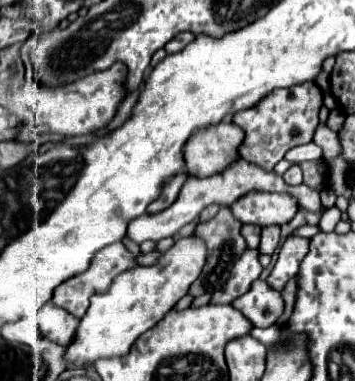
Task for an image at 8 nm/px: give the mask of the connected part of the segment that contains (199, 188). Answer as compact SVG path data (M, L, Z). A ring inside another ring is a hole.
M236 159L236 161L232 161L226 169L222 169L222 173L218 173L218 175L214 175L214 177L204 177L204 179L200 179L200 177L190 175L190 177L186 179L186 183L184 183L184 187L182 187L182 191L180 191L180 195L178 195L178 199L174 201L172 207L168 207L166 211L160 211L160 213L156 213L156 215L144 213L144 215L132 219L130 225L128 225L128 233L126 233L126 235L128 235L134 243L142 243L142 241L148 241L148 239L160 241L160 239L166 239L166 237L174 237L184 225L196 221L204 207L214 205L214 203L216 203L216 205L224 205L224 207L226 207L226 205L232 205L234 201L238 201L240 197L244 197L244 195L250 193L250 191L262 191L262 193L290 193L292 197L296 197L296 199L300 201L300 205L302 205L304 209L308 209L308 211L312 211L312 213L316 213L316 211L322 209L320 191L310 189L310 187L306 187L306 185L290 187L290 185L286 185L284 179L282 179L280 175L276 175L274 171L266 171L266 169L254 165L254 163L250 163L250 161L246 161L246 159Z

